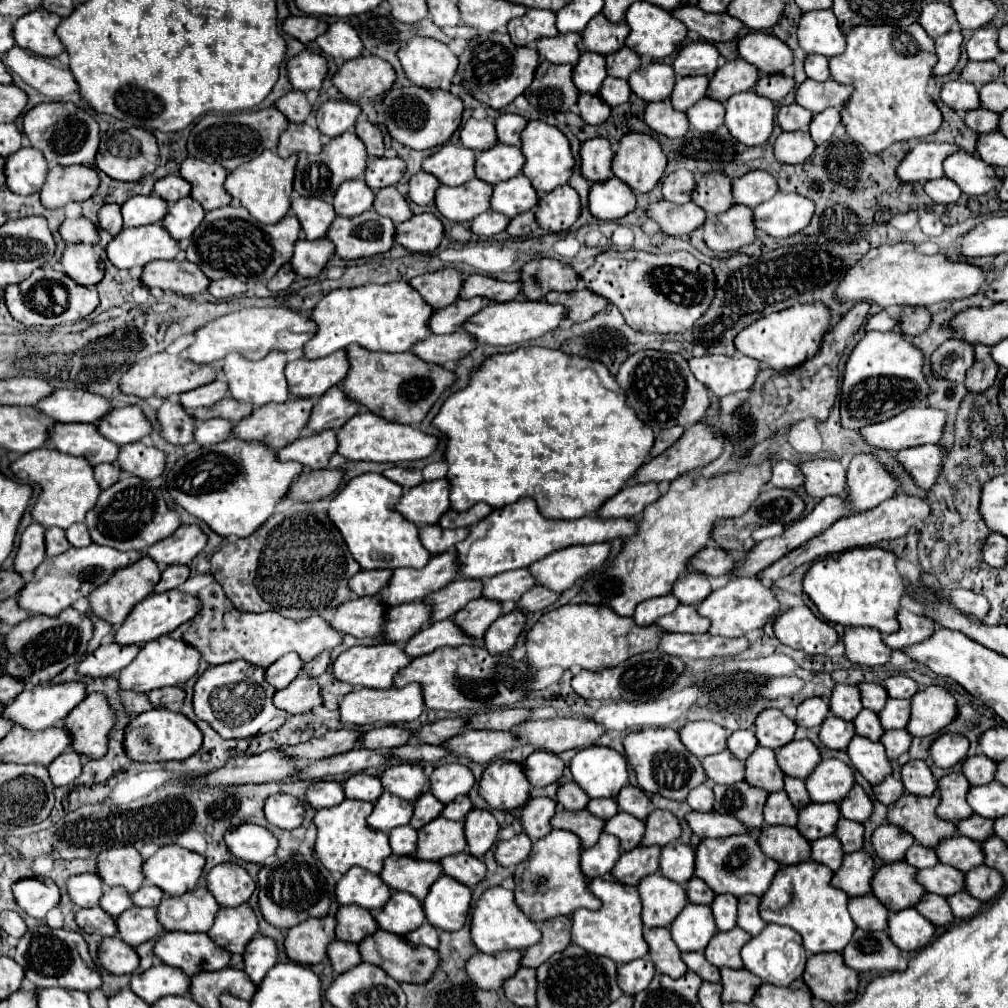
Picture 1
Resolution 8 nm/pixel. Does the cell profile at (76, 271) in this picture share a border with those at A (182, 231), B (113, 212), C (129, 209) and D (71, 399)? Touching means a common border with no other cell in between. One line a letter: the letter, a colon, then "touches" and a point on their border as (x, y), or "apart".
A: apart
B: apart
C: apart
D: apart

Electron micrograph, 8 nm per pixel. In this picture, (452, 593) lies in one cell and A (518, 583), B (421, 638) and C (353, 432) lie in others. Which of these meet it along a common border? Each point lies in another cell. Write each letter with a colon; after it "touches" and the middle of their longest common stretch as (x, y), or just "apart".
A: touches (482, 588)
B: touches (442, 619)
C: apart

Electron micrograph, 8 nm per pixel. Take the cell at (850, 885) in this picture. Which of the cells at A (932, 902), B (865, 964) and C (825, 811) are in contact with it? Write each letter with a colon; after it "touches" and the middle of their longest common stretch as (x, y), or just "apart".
A: apart
B: apart
C: apart

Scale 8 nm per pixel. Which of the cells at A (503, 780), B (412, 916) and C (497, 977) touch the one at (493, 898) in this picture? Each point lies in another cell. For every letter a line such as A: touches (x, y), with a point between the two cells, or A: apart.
A: apart
B: apart
C: touches (499, 951)

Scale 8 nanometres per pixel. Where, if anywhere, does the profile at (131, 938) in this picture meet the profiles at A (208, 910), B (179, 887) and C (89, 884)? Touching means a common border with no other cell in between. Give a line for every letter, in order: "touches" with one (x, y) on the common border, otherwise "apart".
A: touches (157, 919)
B: apart
C: apart

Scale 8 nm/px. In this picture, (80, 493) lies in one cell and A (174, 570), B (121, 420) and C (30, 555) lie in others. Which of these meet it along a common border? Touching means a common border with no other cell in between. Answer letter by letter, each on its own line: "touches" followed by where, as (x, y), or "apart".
A: apart
B: apart
C: touches (40, 524)

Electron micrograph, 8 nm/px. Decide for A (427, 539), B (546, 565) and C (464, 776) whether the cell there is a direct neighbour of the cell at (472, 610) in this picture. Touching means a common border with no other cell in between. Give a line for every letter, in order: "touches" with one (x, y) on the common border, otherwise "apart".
A: apart
B: apart
C: apart

